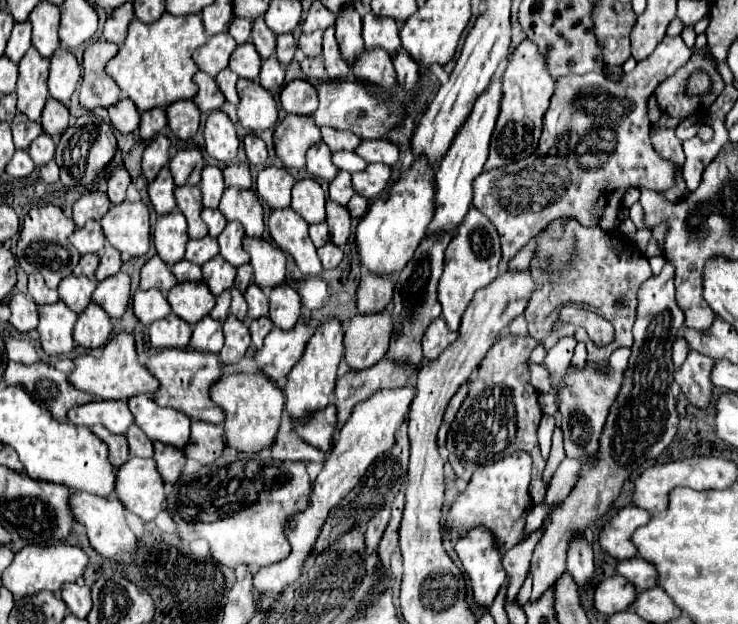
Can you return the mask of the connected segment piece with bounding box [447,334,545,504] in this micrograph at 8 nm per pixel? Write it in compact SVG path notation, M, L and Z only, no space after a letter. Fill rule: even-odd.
M505 334L501 336L485 354L485 358L481 360L479 368L477 368L477 378L469 384L469 394L463 400L451 428L447 434L447 450L449 450L449 464L453 466L455 474L461 480L469 480L471 474L481 468L481 466L489 466L497 460L501 460L503 456L511 456L513 452L527 452L533 456L533 488L529 488L531 500L533 504L539 504L545 500L545 486L541 482L541 474L545 468L545 460L541 458L539 452L539 442L537 442L537 428L539 428L539 420L541 420L541 406L537 400L537 390L533 388L531 380L529 380L529 354L535 348L535 338L531 336L513 336L513 334Z

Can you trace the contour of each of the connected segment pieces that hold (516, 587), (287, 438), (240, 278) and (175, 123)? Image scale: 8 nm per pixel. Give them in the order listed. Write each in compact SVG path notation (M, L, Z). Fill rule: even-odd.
M548 520L543 527L533 532L529 538L521 541L502 556L502 564L509 580L507 597L511 601L517 596L527 577L534 548L541 539L547 524Z
M283 416L281 428L277 432L277 438L271 446L271 458L275 460L325 460L323 452L319 452L317 448L311 448L311 444L307 444L305 440L301 440L299 436L295 436L293 426L289 424L289 418Z
M243 264L243 266L237 268L237 278L235 278L235 284L233 284L233 286L235 286L241 294L245 294L247 286L251 284L251 280L253 280L253 268L251 268L249 264Z
M177 100L165 108L165 114L167 114L167 124L175 136L179 136L181 140L195 136L201 112L199 108L195 108L193 100Z

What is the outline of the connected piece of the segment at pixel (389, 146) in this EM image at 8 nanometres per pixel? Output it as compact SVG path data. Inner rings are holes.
M385 138L361 140L361 144L355 148L355 154L361 156L365 162L383 162L389 166L393 166L399 158L397 146Z

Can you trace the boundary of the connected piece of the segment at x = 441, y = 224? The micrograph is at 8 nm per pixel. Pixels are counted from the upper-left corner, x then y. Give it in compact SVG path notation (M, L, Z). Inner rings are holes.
M493 80L487 86L487 90L477 96L477 100L473 104L473 110L469 112L467 120L457 130L457 134L451 142L451 148L443 156L443 160L437 168L437 174L435 174L435 186L437 186L435 216L433 216L433 222L429 224L427 234L449 232L457 224L461 224L463 216L467 214L467 210L471 206L471 200L473 200L473 180L475 180L475 176L479 176L479 172L483 172L483 164L487 160L487 150L489 150L489 138L491 138L495 120L499 116L501 100L503 100L501 80Z

